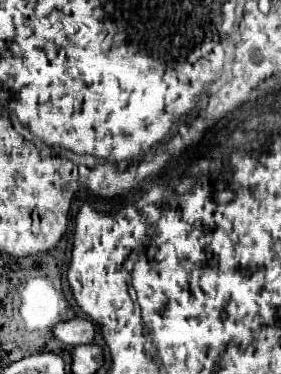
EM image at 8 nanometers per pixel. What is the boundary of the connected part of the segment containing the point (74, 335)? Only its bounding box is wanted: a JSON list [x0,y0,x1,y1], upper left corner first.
[53,318,95,346]

